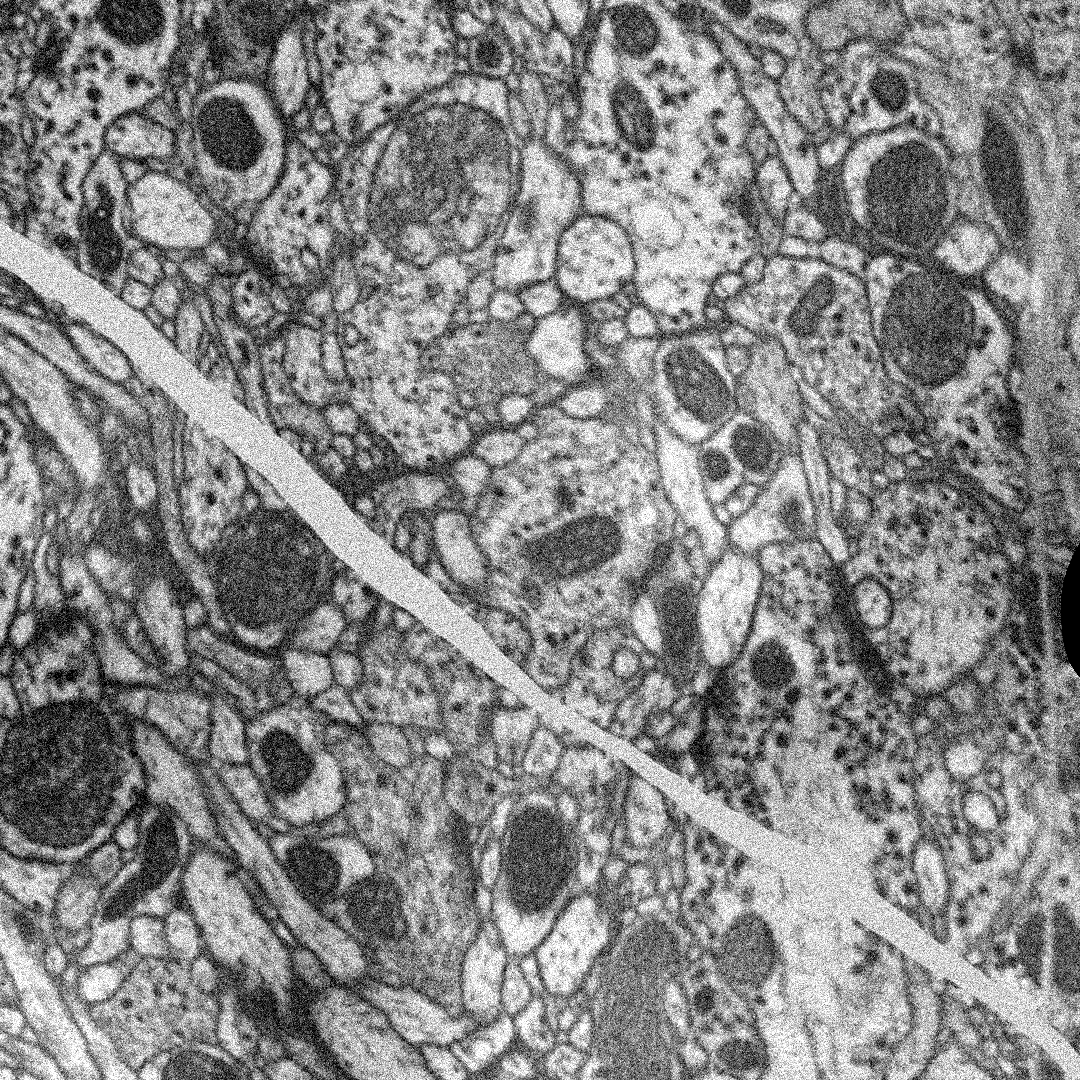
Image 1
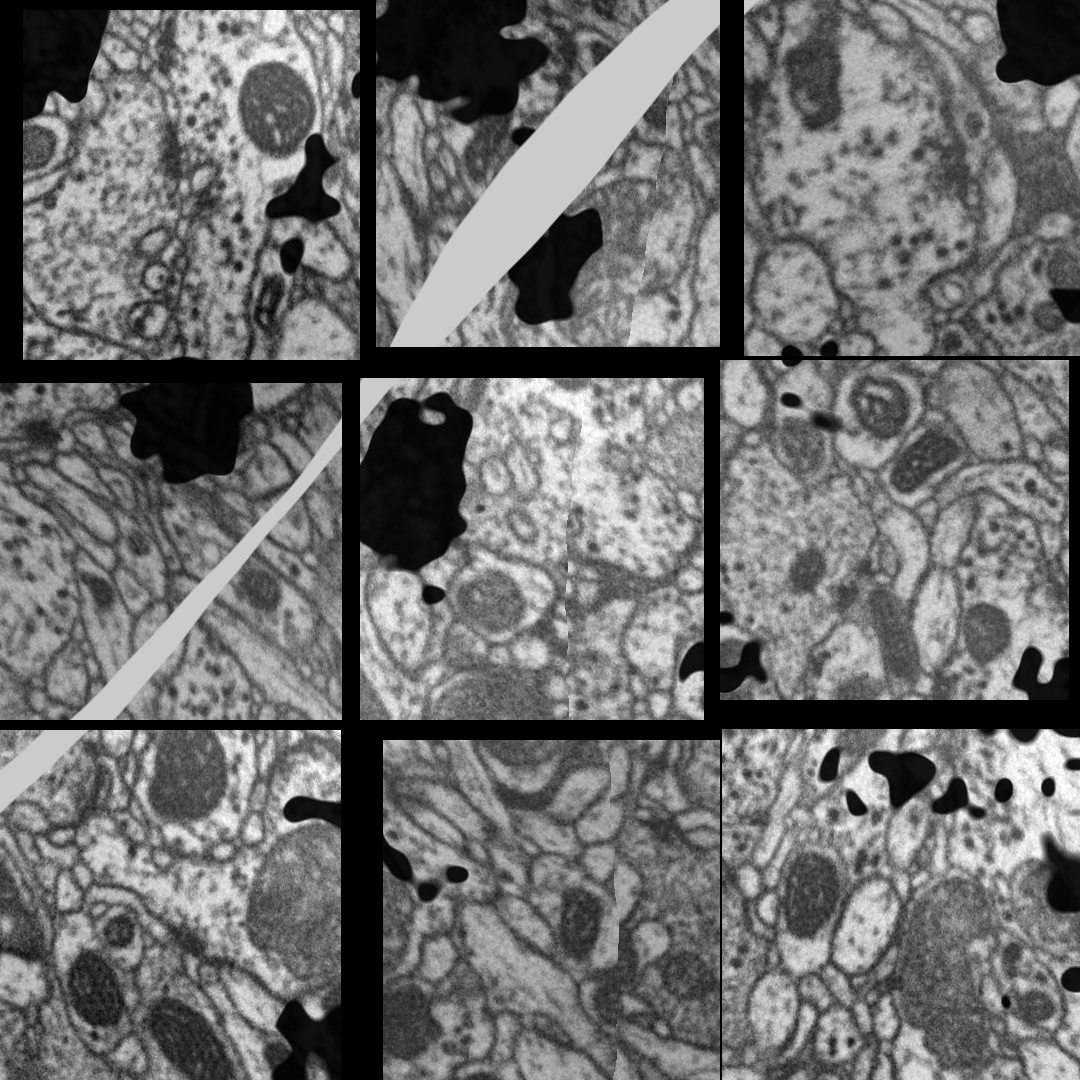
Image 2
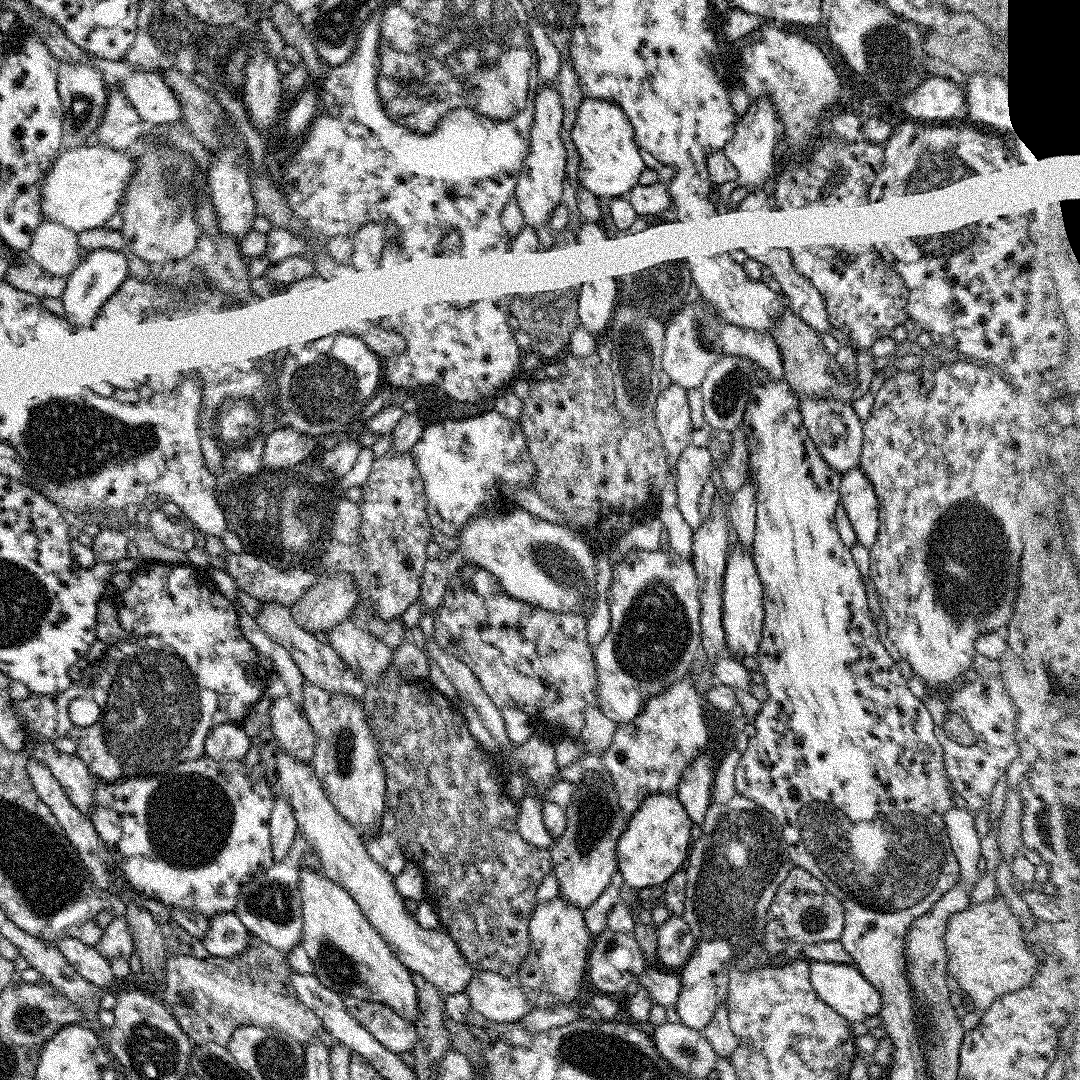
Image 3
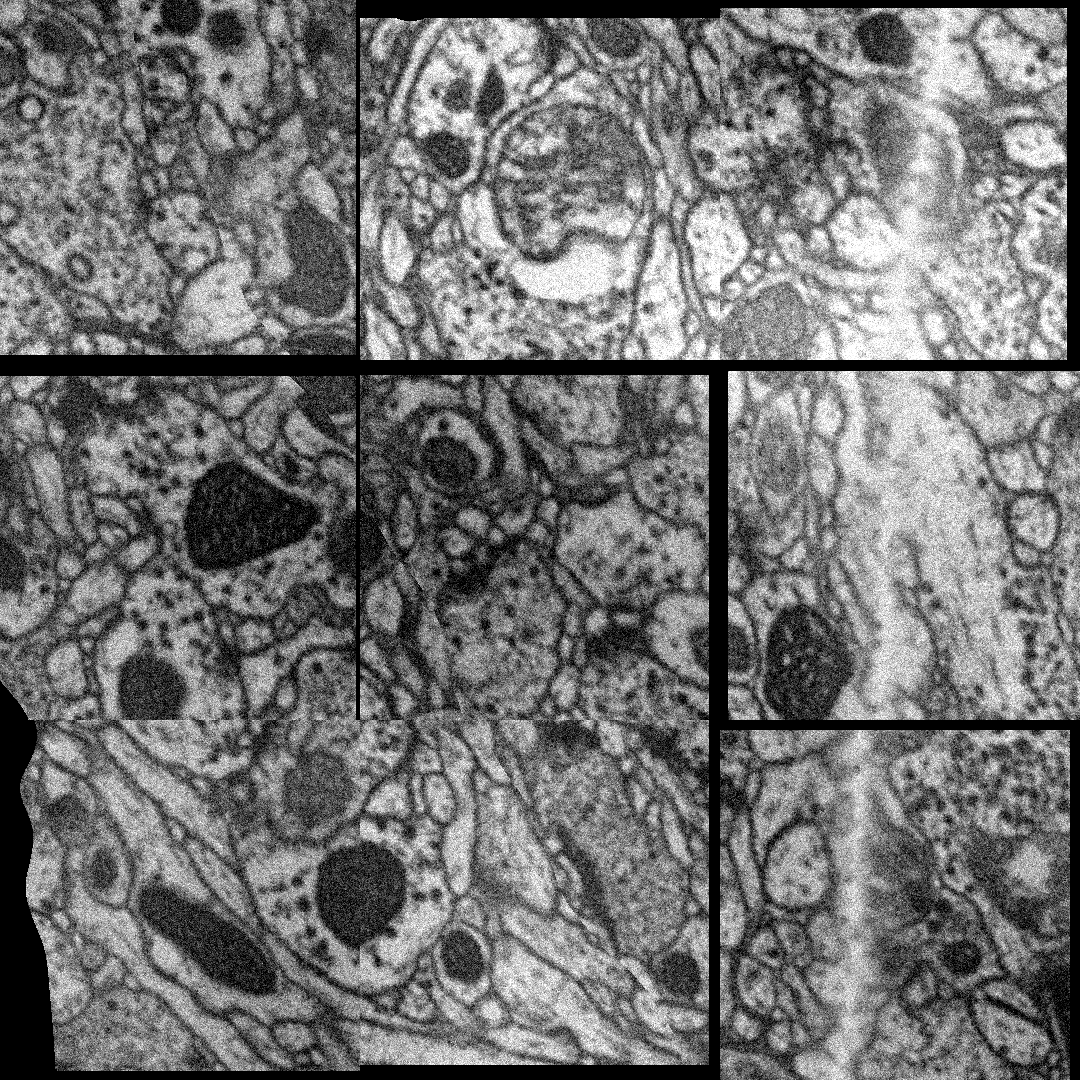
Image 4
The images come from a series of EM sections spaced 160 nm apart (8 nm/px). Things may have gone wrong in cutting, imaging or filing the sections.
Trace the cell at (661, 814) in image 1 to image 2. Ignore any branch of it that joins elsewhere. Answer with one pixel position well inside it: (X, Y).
(906, 838)

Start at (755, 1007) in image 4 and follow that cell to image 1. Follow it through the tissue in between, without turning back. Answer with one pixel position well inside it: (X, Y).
(532, 1027)

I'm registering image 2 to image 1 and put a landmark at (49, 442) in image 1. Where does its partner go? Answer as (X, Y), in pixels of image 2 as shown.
(241, 623)

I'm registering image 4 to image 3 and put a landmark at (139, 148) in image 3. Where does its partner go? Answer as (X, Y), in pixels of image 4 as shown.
(284, 227)

